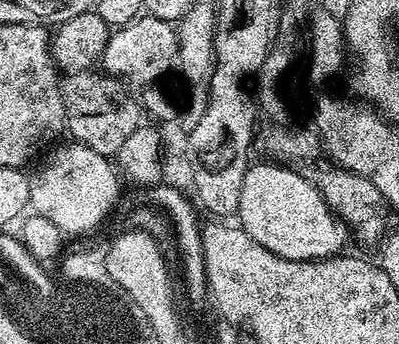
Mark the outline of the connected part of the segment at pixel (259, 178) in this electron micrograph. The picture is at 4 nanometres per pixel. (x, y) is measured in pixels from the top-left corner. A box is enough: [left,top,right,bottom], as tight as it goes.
[236,163,351,261]

